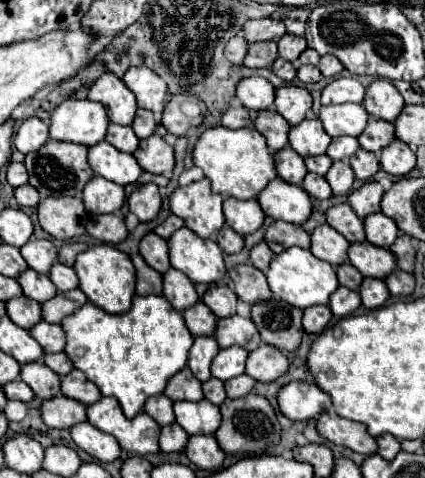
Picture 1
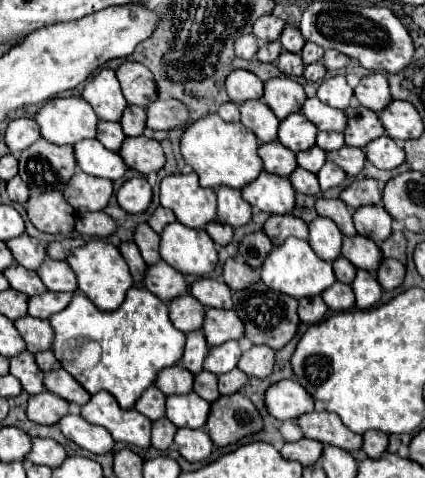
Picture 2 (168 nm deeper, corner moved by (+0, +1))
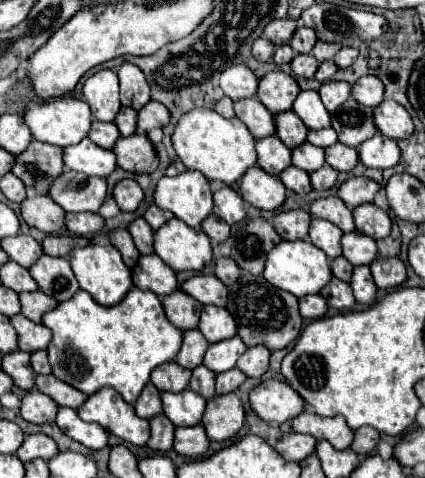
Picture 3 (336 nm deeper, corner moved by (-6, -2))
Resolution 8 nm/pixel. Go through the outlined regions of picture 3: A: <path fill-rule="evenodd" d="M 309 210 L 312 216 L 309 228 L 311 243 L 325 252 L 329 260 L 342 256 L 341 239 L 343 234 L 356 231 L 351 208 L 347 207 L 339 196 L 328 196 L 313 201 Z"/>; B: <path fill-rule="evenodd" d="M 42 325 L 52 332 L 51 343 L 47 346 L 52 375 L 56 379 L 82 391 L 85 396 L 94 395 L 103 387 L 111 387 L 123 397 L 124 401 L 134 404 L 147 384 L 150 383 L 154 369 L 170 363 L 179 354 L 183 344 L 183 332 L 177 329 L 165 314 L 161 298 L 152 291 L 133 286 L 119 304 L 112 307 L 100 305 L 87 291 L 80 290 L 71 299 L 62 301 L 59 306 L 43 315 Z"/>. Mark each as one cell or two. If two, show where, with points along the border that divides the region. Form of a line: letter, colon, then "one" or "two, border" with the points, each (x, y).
A: two, border (312, 216), (319, 216), (330, 220), (343, 233)
B: one

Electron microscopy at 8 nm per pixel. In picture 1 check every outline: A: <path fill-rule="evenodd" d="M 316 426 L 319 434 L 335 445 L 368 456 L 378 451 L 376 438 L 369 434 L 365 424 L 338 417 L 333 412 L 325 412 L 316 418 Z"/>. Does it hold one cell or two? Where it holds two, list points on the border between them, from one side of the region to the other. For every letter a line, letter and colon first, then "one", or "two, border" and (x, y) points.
A: one

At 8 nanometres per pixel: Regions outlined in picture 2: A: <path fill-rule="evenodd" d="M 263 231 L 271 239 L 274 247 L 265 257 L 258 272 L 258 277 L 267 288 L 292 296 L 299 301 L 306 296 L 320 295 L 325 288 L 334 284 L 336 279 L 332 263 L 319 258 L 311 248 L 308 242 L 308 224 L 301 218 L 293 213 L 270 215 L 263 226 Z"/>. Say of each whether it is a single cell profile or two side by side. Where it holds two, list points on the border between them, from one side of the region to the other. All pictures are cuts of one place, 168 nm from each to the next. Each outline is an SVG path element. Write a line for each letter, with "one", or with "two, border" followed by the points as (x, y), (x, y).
A: two, border (307, 240), (290, 236), (274, 247)

